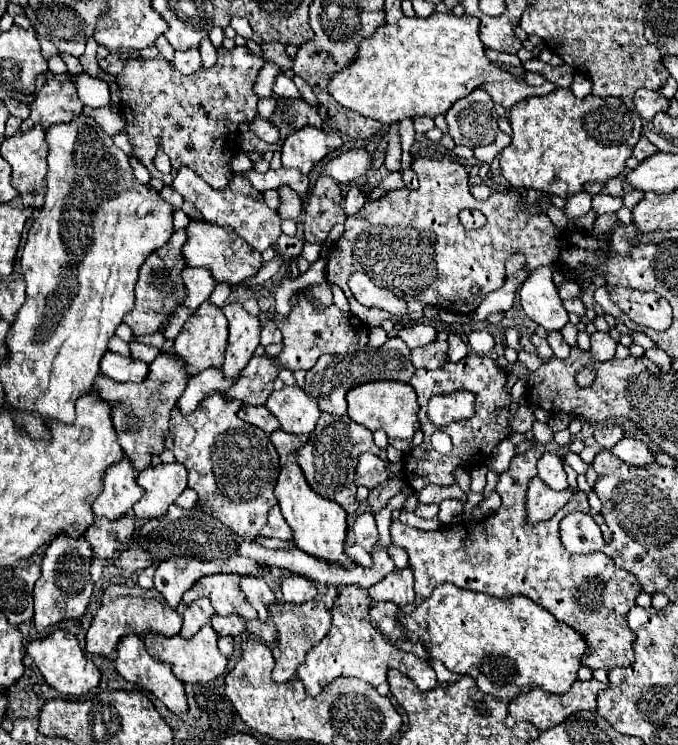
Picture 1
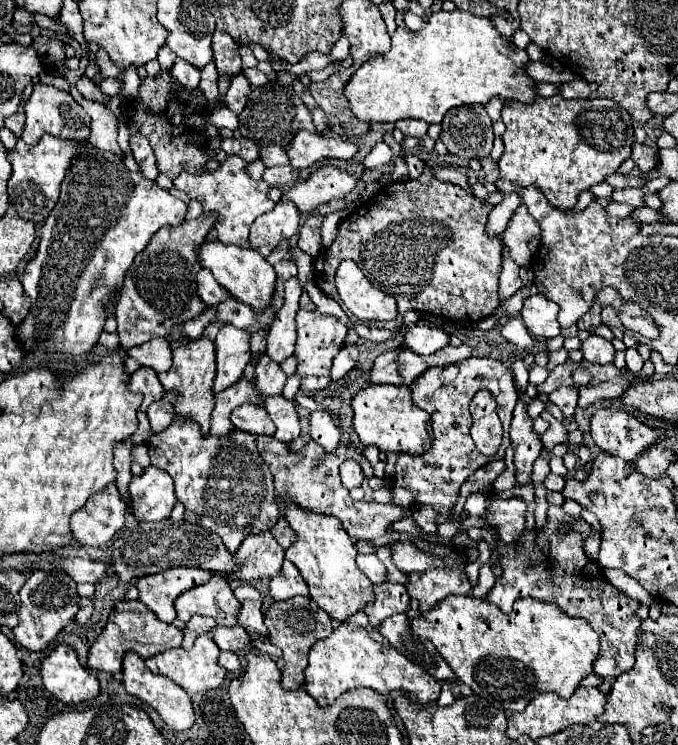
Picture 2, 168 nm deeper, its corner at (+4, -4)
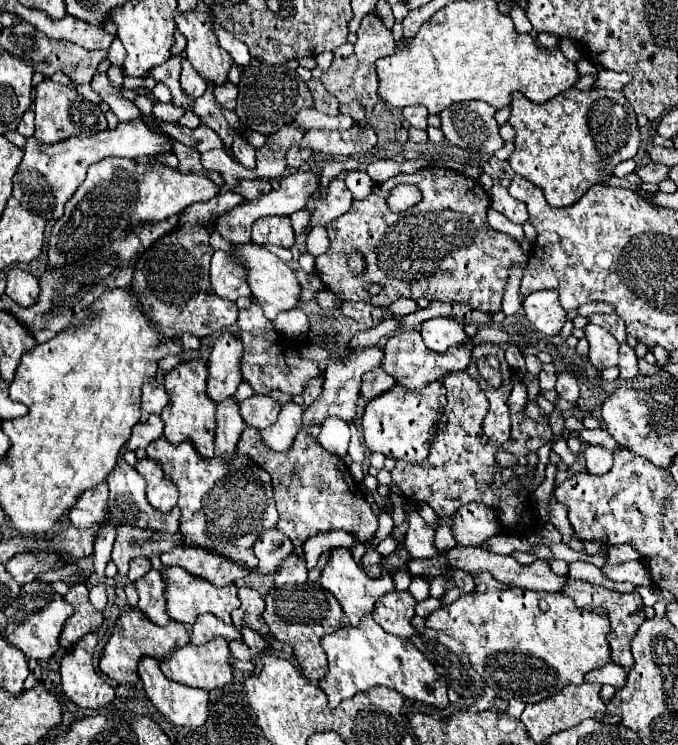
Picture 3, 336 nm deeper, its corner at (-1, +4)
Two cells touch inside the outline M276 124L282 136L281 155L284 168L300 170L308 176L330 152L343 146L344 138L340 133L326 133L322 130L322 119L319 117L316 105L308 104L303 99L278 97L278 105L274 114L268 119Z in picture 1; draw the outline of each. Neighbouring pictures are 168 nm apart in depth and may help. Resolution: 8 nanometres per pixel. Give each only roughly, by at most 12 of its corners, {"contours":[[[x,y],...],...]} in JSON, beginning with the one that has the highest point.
{"contours":[[[278,97],[268,120],[282,138],[305,126],[322,129],[316,105]],[[305,126],[281,141],[284,168],[308,176],[343,146],[340,133]]]}

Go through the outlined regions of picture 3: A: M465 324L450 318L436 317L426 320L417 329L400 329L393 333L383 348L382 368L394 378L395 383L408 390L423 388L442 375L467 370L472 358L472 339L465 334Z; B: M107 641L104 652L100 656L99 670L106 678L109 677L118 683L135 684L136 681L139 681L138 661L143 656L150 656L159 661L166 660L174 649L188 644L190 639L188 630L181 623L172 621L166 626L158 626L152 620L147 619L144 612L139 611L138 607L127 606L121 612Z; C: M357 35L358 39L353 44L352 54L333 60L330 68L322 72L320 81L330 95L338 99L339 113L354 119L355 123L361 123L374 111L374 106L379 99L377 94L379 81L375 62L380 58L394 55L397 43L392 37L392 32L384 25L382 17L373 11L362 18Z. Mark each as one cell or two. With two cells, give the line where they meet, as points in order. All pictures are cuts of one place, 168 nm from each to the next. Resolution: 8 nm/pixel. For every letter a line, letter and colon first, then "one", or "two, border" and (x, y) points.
A: two, border (418, 328), (422, 341), (435, 351), (443, 352), (453, 345), (469, 340)
B: one
C: one

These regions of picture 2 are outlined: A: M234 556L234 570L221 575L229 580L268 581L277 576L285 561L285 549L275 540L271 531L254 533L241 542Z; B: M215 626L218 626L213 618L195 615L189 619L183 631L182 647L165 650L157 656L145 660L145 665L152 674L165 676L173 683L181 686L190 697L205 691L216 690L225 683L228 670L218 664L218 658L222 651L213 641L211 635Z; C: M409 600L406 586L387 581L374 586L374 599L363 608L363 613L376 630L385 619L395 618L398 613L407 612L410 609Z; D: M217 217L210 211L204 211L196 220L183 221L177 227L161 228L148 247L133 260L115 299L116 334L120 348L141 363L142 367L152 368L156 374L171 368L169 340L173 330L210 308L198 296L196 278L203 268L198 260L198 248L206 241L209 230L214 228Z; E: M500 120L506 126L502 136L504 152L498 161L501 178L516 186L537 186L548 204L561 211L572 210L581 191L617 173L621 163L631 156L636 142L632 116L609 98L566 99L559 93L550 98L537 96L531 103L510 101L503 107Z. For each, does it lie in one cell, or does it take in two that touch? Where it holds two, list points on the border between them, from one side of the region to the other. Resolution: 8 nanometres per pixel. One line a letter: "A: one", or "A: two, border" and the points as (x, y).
A: one
B: two, border (210, 634), (202, 633), (199, 635), (189, 649), (181, 647)
C: one
D: two, border (168, 340), (165, 338), (153, 338), (140, 345), (133, 346), (127, 351)
E: one

